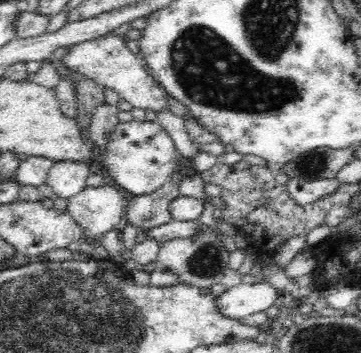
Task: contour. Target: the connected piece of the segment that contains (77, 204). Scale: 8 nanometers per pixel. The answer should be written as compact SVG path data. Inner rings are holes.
M113 185L85 187L67 199L68 214L83 228L85 242L97 240L115 229L125 210L125 198Z

